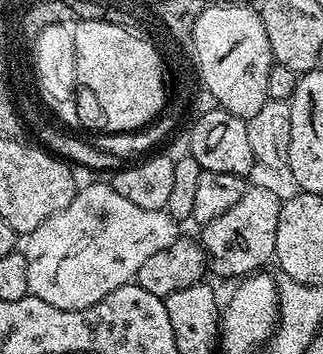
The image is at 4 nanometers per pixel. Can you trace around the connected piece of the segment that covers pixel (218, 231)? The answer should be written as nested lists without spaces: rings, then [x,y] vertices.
[[[244,187],[241,199],[232,208],[225,210],[221,218],[213,218],[202,225],[201,243],[207,253],[209,268],[219,276],[246,278],[258,273],[265,264],[275,259],[277,246],[277,218],[281,196],[271,188]]]

